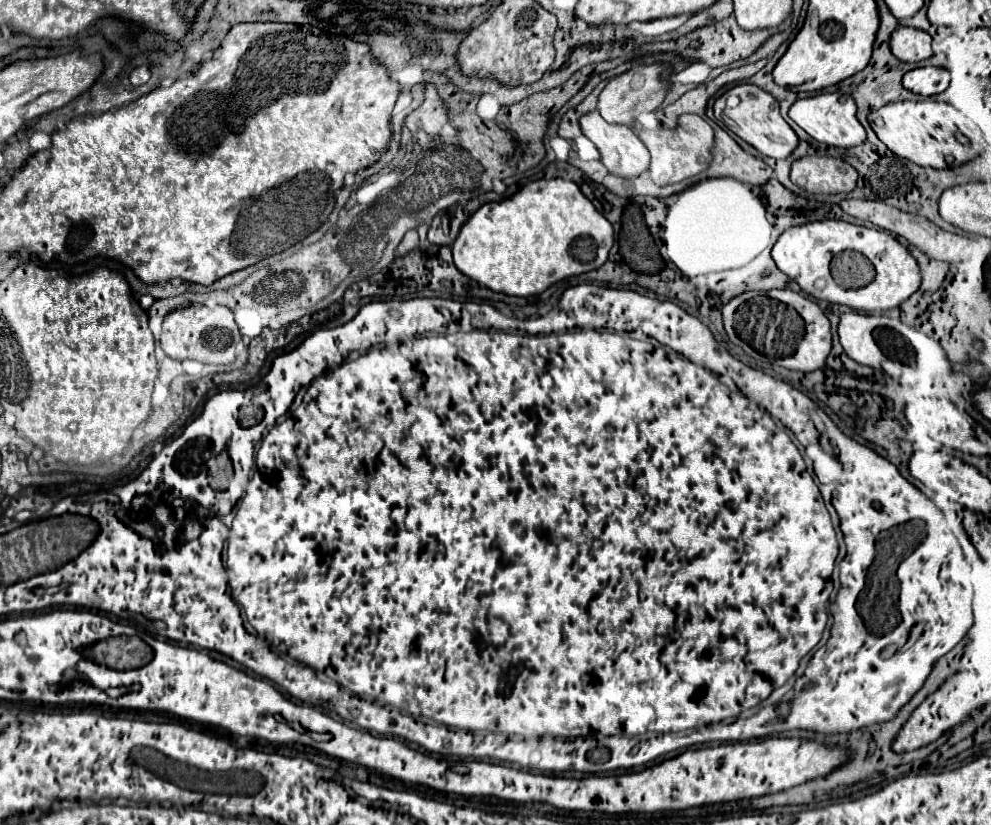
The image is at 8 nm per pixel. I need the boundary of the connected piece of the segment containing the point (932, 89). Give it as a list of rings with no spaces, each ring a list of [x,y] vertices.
[[[917,67],[903,77],[903,87],[923,97],[943,93],[949,87],[949,71],[941,67]]]

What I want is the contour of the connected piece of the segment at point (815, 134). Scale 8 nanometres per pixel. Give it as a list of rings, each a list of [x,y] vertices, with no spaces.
[[[821,93],[815,97],[803,97],[797,99],[791,109],[789,117],[815,141],[833,145],[833,147],[855,147],[865,141],[865,129],[855,117],[857,105],[851,95],[845,93]]]

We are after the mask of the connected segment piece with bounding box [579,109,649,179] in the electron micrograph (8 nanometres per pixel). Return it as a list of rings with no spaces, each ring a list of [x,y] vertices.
[[[591,111],[587,115],[583,115],[579,119],[579,125],[581,125],[581,131],[587,139],[591,139],[595,143],[595,147],[599,149],[601,153],[601,161],[603,165],[609,169],[609,173],[617,175],[617,177],[625,177],[625,179],[631,179],[631,177],[637,177],[641,175],[647,165],[649,165],[649,153],[645,149],[645,145],[639,141],[639,137],[631,131],[631,127],[627,125],[611,125],[607,123],[599,111]]]

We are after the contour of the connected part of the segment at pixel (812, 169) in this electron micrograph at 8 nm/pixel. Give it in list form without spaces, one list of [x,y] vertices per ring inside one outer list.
[[[815,155],[793,161],[791,181],[807,193],[849,193],[857,183],[857,173],[843,159]]]

